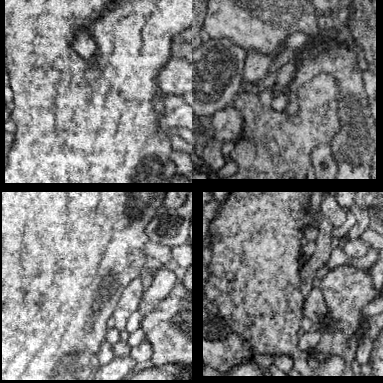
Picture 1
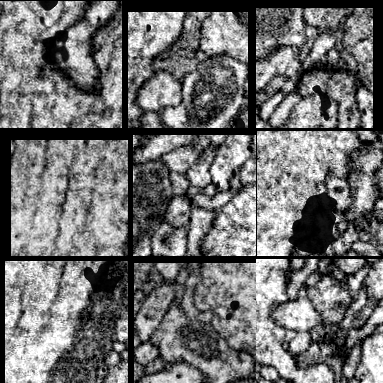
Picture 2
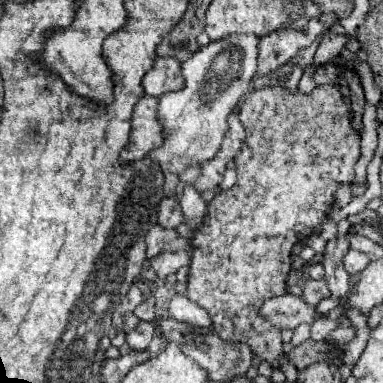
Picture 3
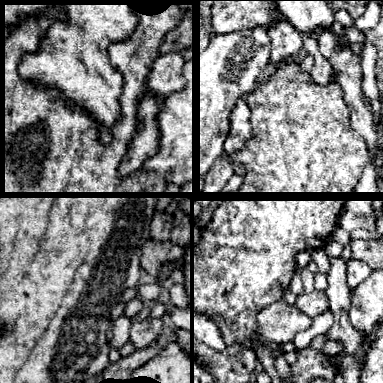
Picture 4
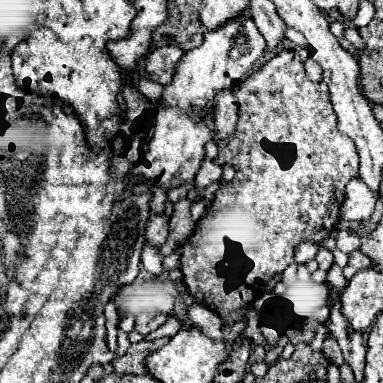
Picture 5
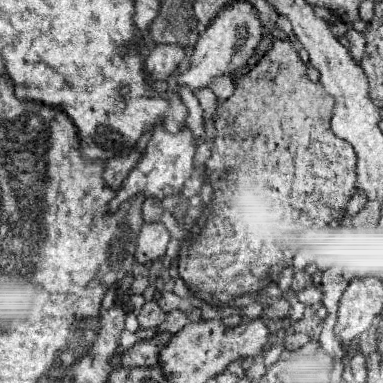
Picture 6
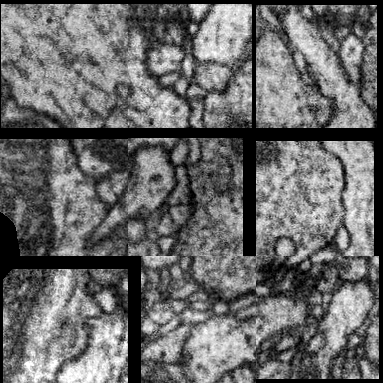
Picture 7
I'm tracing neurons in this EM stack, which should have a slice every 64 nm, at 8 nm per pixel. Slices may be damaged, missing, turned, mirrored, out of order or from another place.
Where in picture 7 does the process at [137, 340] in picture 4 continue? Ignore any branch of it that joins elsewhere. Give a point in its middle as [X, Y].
[161, 314]

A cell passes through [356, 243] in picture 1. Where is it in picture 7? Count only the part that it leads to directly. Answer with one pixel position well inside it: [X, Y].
[352, 270]

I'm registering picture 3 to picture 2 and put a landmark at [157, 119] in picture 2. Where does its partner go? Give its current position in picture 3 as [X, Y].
[165, 107]

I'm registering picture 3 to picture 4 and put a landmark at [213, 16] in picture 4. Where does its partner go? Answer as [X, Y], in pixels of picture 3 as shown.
[205, 15]

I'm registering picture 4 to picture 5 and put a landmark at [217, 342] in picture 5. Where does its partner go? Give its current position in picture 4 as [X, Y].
[219, 351]

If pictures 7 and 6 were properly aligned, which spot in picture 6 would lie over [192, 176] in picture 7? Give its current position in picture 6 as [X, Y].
[205, 166]

